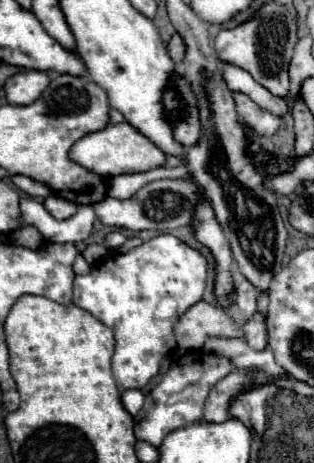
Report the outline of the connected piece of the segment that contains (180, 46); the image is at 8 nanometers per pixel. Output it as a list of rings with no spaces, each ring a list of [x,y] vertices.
[[[174,34],[170,38],[170,42],[166,44],[166,50],[168,50],[168,56],[174,60],[174,64],[180,64],[182,58],[184,58],[184,42],[178,34]]]

